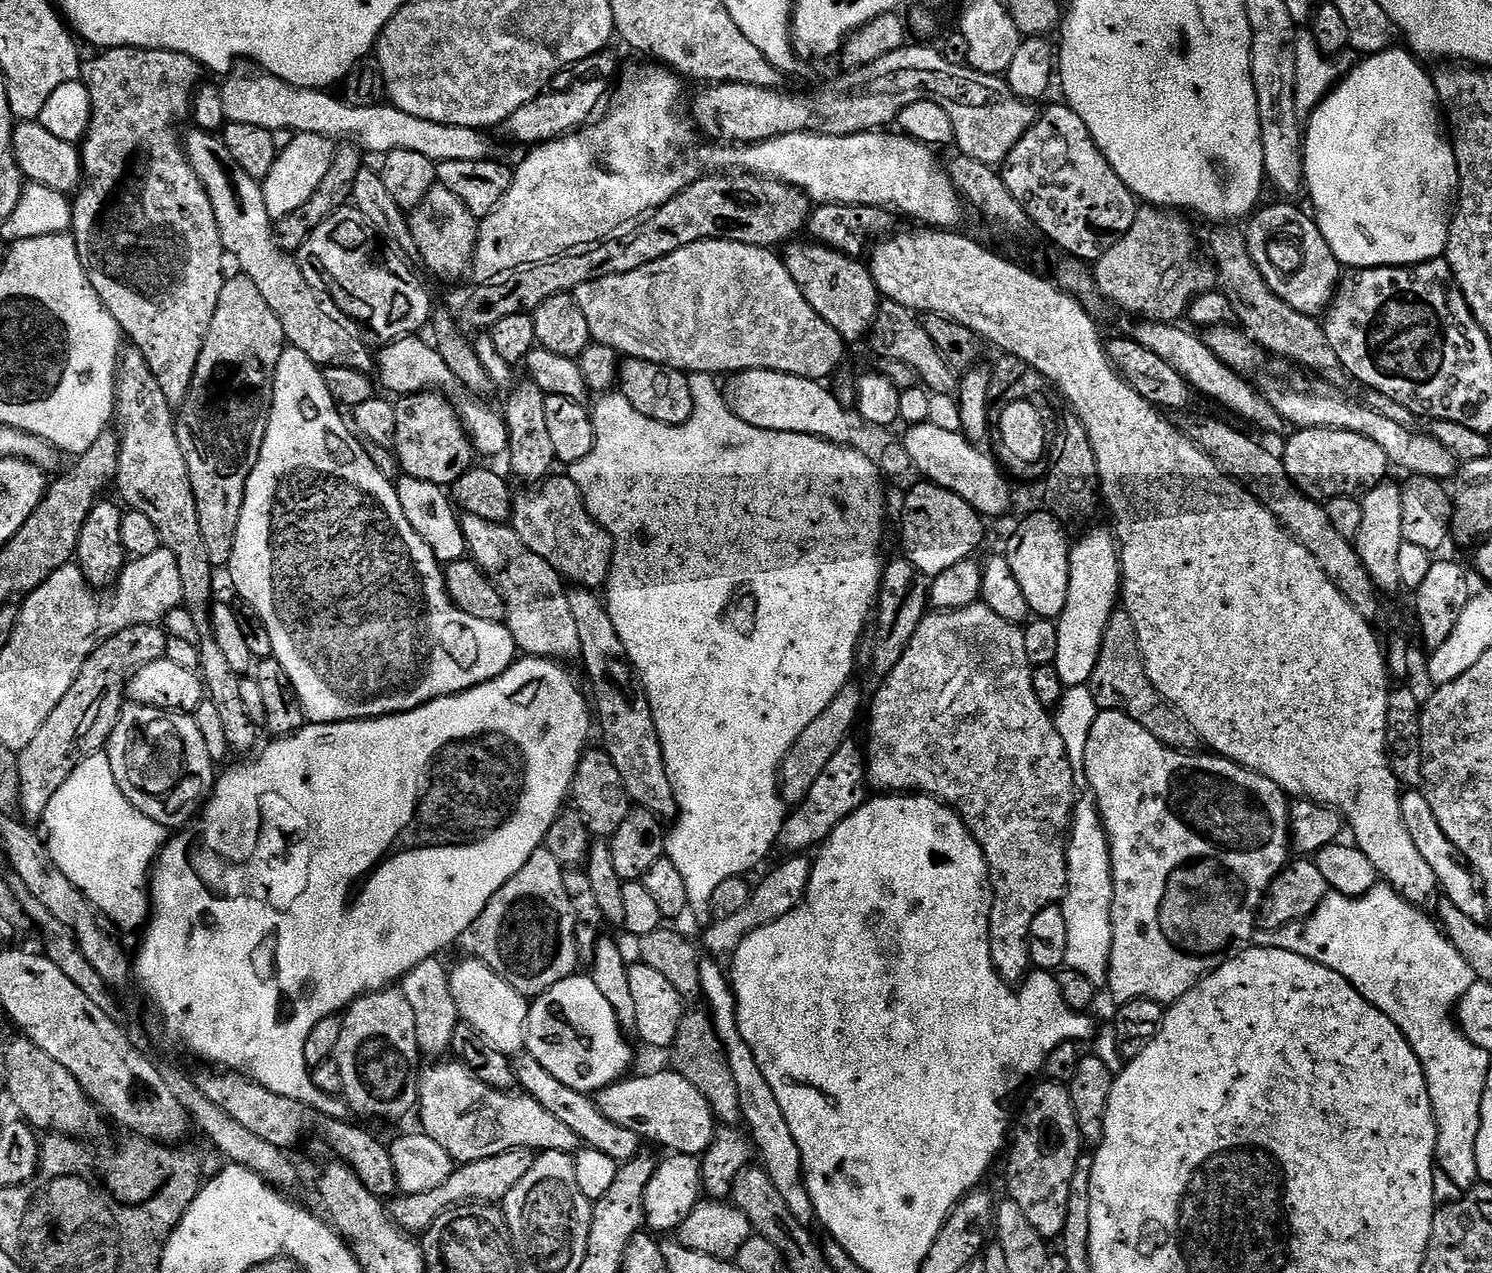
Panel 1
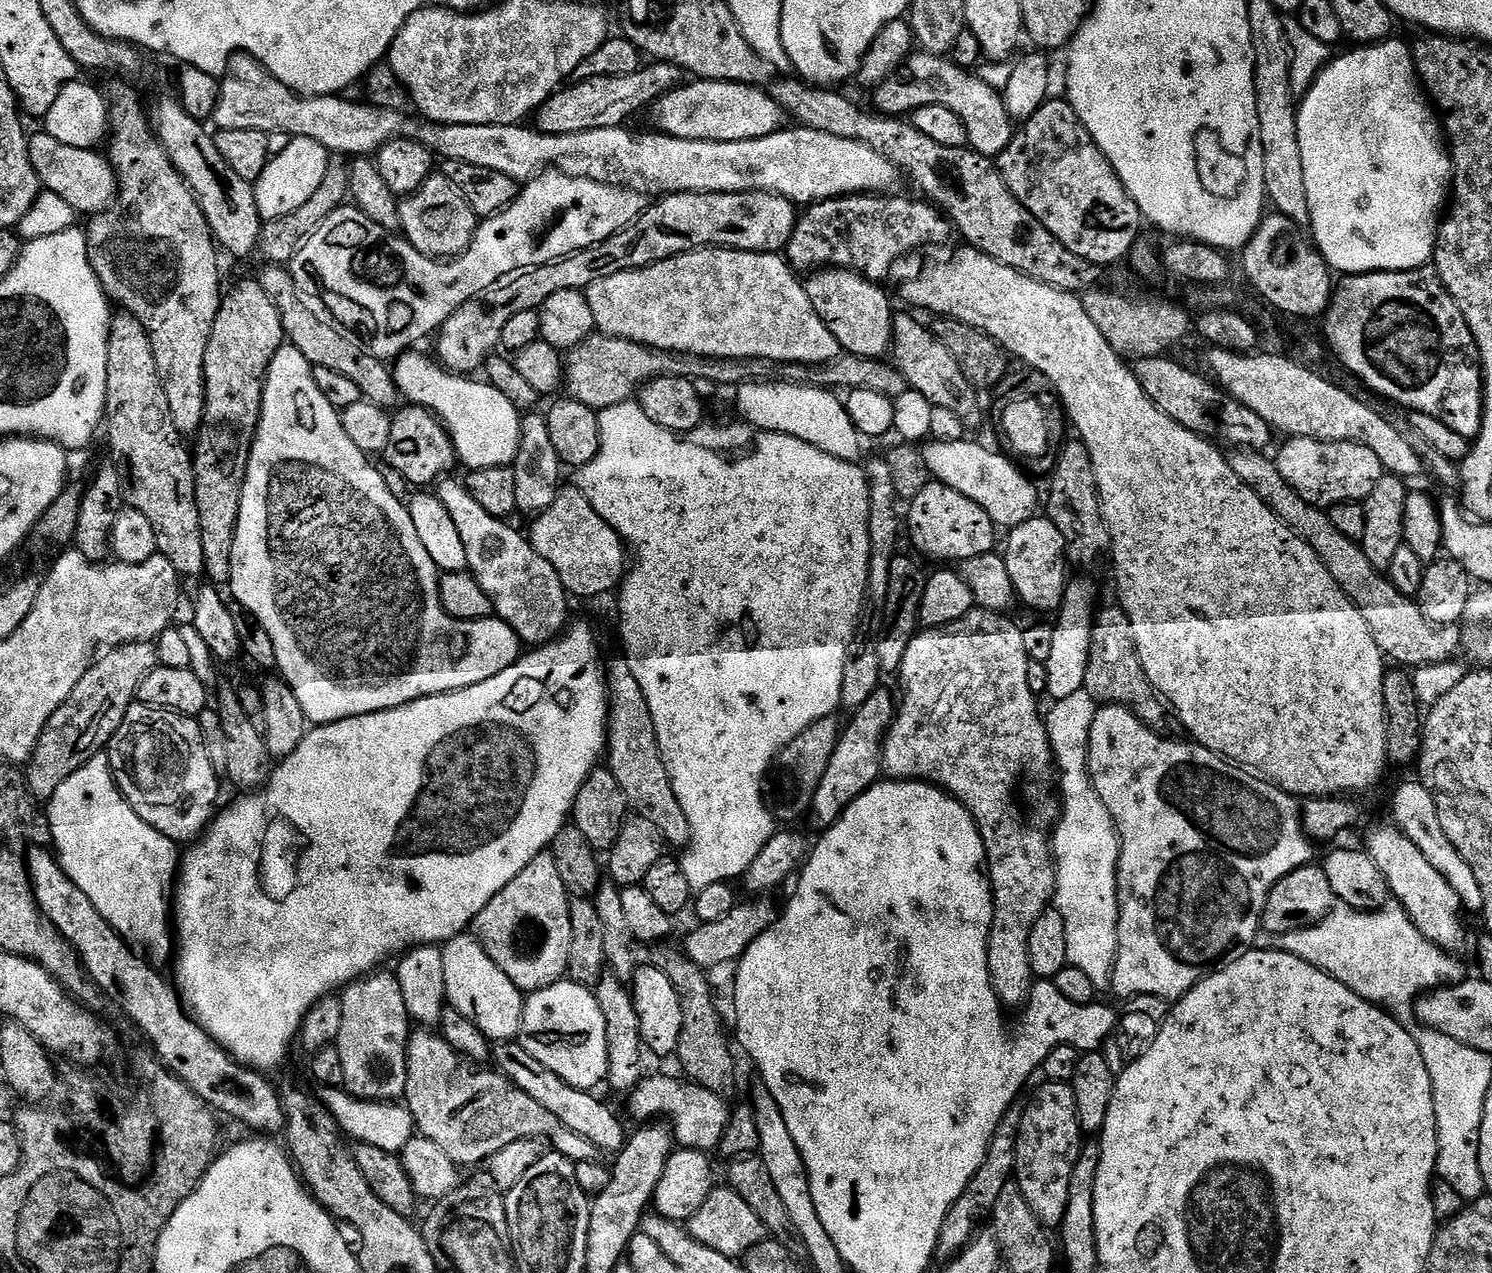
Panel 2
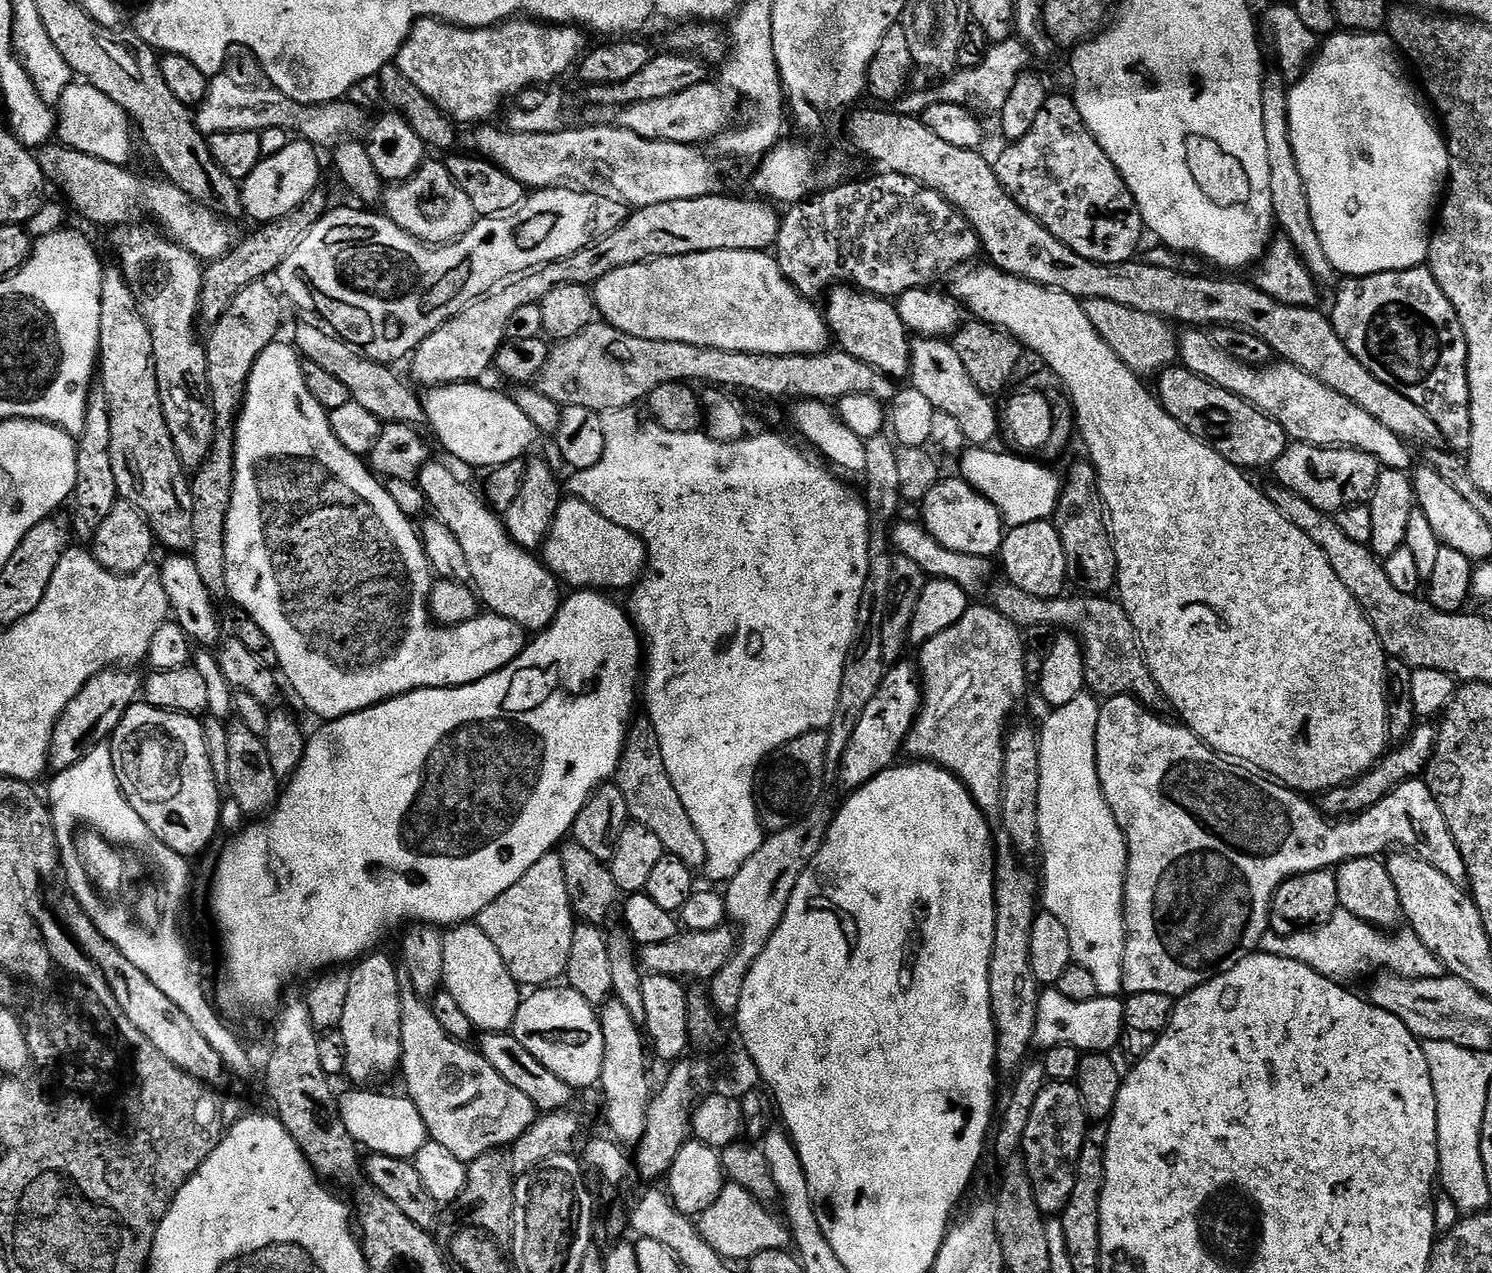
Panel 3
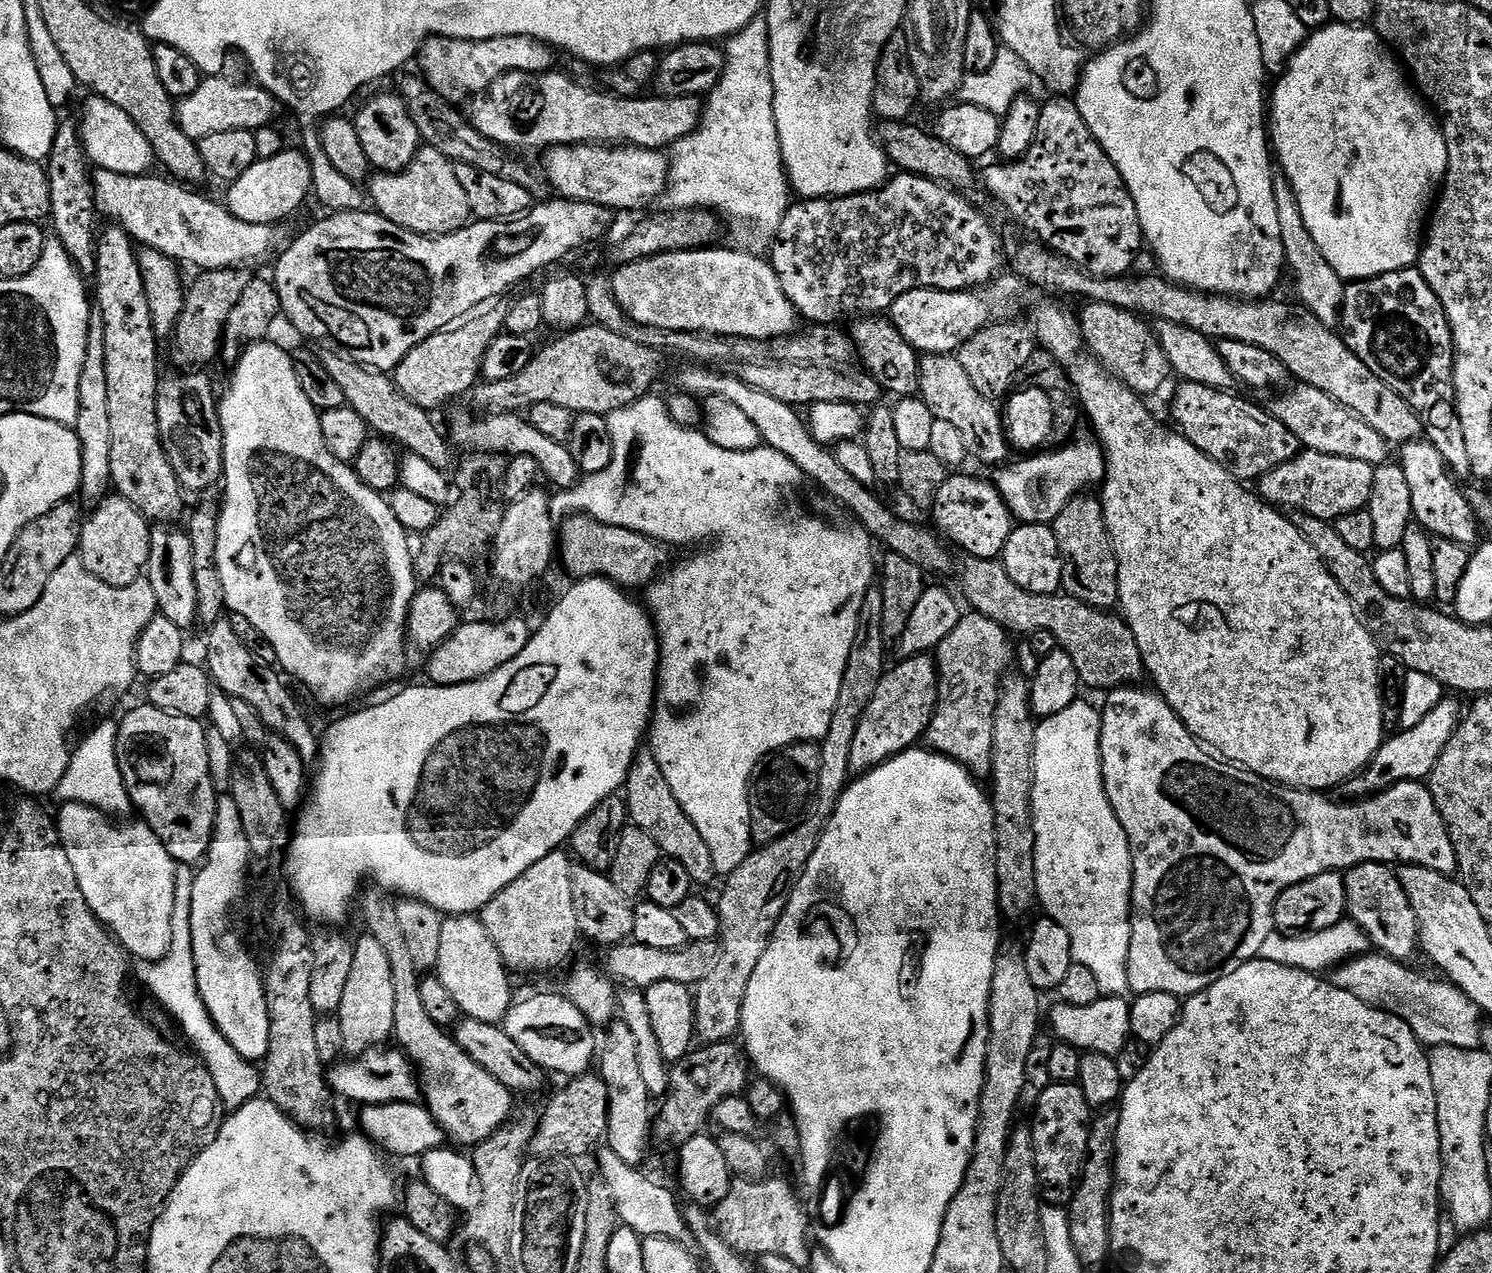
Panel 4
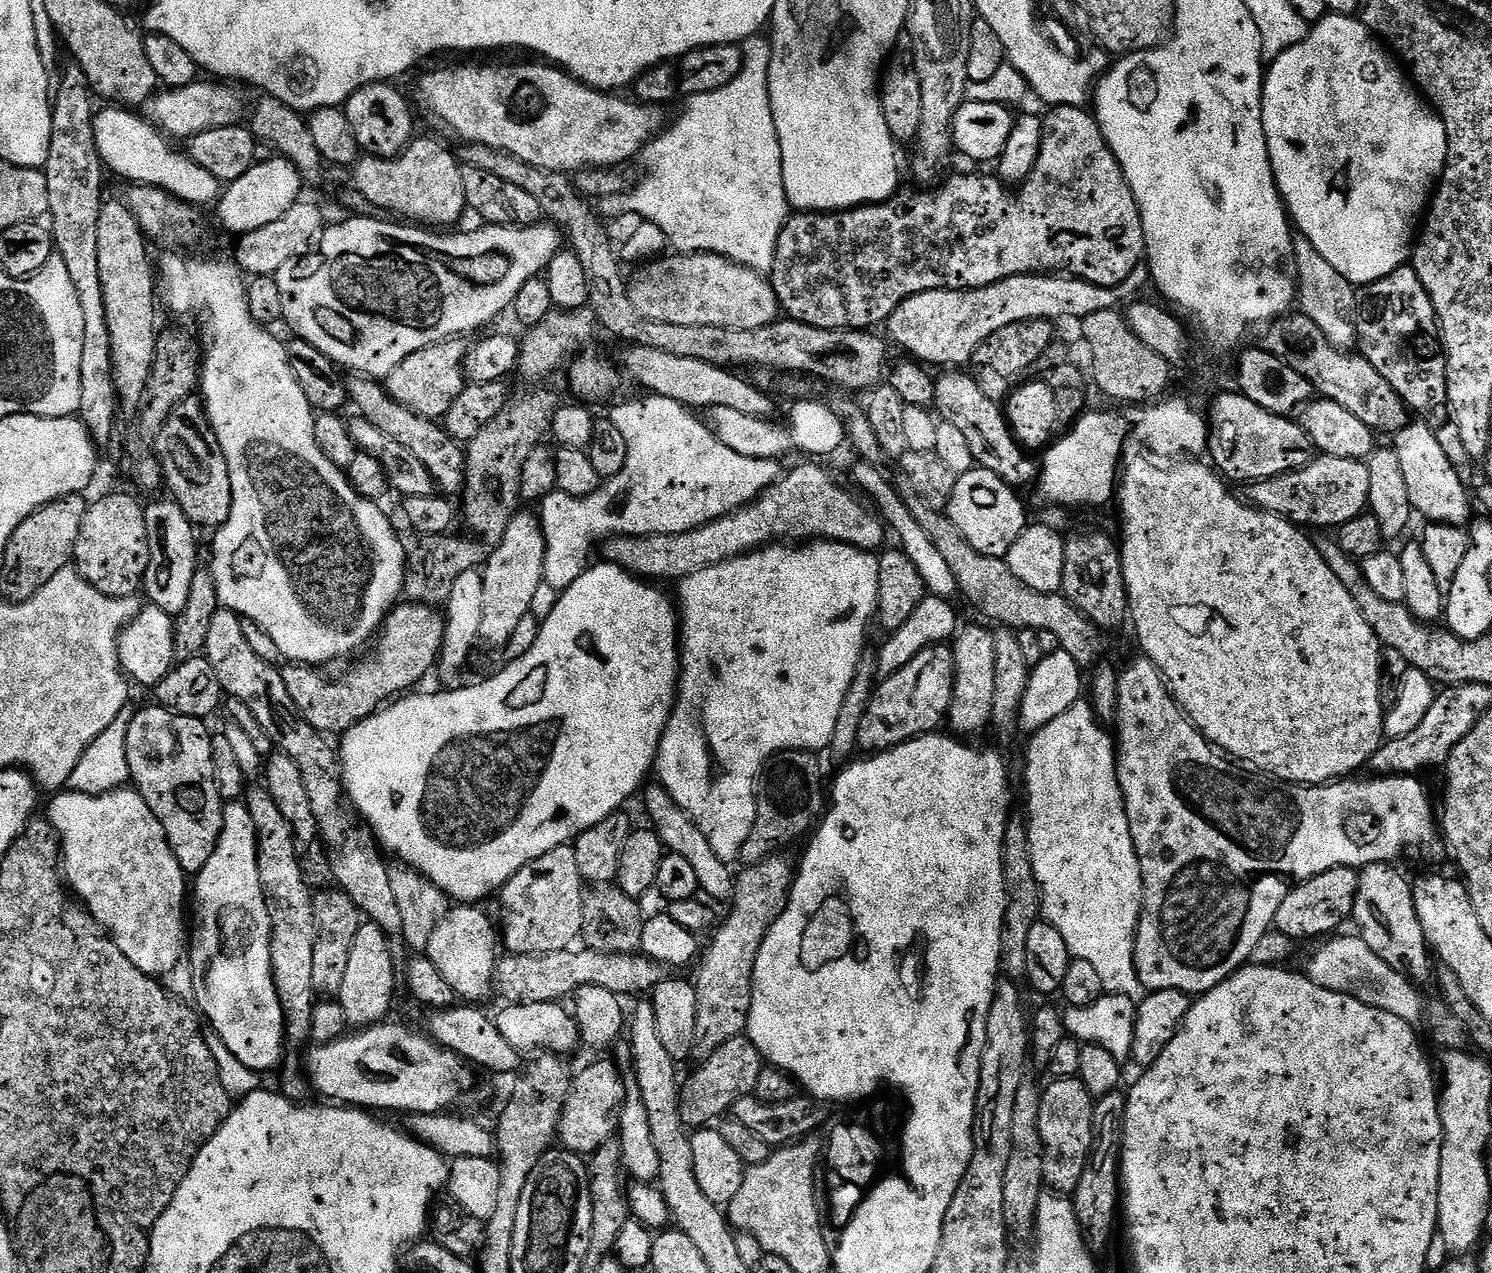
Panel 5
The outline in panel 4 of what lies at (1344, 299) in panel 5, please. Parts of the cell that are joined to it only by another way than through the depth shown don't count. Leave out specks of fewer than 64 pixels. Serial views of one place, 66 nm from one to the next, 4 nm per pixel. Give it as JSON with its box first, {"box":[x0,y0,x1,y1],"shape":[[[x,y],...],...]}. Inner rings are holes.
{"box":[1274,178,1345,328],"shape":[[[1280,178],[1274,183],[1274,202],[1278,206],[1278,226],[1282,229],[1282,246],[1287,271],[1296,279],[1296,292],[1299,303],[1309,308],[1312,313],[1328,328],[1336,328],[1340,322],[1340,311],[1344,309],[1345,281],[1326,262],[1322,250],[1318,250],[1318,242],[1310,238],[1310,230],[1306,230],[1306,222],[1302,220],[1302,210],[1298,210],[1296,195],[1292,192],[1287,180]]]}

